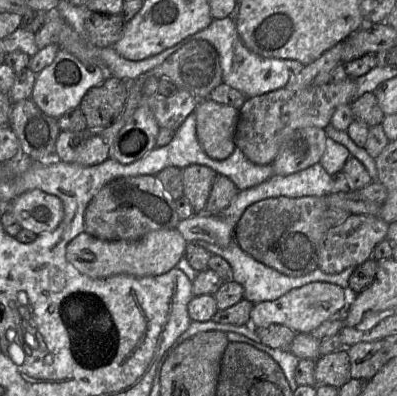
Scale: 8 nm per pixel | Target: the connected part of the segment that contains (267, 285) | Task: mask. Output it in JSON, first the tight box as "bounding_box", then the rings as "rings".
{"bounding_box":[192,240,357,304],"rings":[[[197,240],[192,242],[203,247],[204,249],[211,252],[212,254],[215,254],[224,258],[230,264],[232,268],[232,272],[233,272],[232,280],[238,282],[239,284],[243,286],[244,299],[252,302],[253,304],[263,302],[263,301],[276,300],[282,295],[284,295],[285,293],[287,293],[288,291],[295,288],[302,287],[303,285],[306,285],[312,282],[327,282],[327,283],[335,284],[345,289],[348,289],[349,278],[351,274],[353,273],[354,269],[357,267],[357,266],[350,266],[344,269],[342,272],[336,273],[336,274],[328,274],[321,271],[320,269],[316,269],[304,276],[291,277],[283,273],[280,273],[279,271],[271,267],[268,267],[264,265],[263,263],[257,261],[256,259],[252,258],[250,255],[245,253],[235,241],[233,241],[227,247],[220,247],[203,240]]]}

